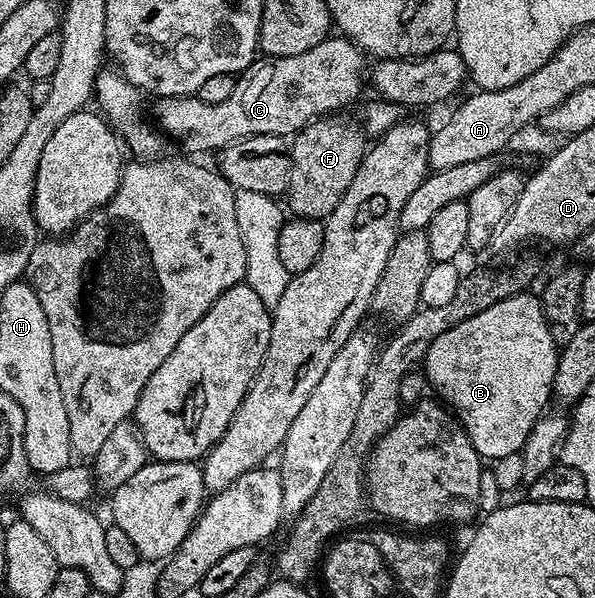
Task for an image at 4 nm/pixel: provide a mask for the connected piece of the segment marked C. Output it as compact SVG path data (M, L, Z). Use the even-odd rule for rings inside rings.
M328 35L317 47L301 51L301 55L260 60L250 72L236 80L233 95L221 103L205 103L197 95L158 98L154 102L154 124L159 124L158 128L171 137L191 137L191 149L195 153L218 151L253 135L277 135L287 139L315 118L334 114L342 110L339 109L342 105L358 99L363 85L365 89L363 60L363 50L352 41L342 35Z

